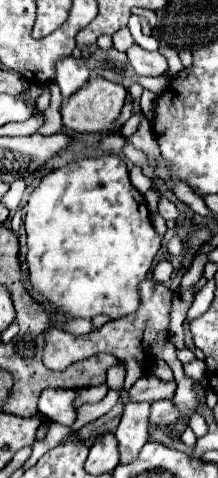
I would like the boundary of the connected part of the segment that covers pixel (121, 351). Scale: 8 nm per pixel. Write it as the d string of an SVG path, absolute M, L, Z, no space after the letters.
M145 280L139 286L141 292L141 306L137 312L121 318L121 320L111 320L107 322L103 328L83 334L83 336L73 336L67 334L59 328L49 328L47 336L45 336L45 350L43 350L43 364L51 370L65 370L67 366L71 366L73 362L85 360L89 356L95 354L113 354L115 358L125 362L125 388L126 391L146 373L148 365L145 363L148 353L159 332L167 332L169 330L169 312L171 312L171 304L173 304L173 290L169 290L167 286L155 282L155 280Z

